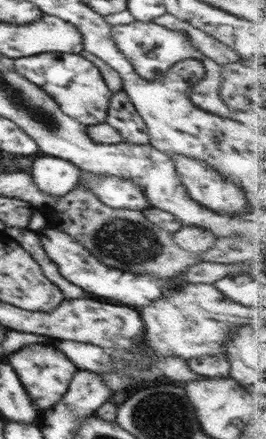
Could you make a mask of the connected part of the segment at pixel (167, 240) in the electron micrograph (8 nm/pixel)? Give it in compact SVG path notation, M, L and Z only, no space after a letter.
M81 181L70 193L59 197L54 208L56 218L52 225L56 226L55 229L74 237L110 268L158 278L174 278L190 265L202 261L200 254L190 253L176 245L170 232L149 223L144 213L102 204Z

